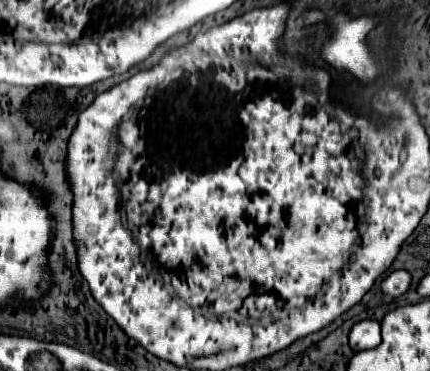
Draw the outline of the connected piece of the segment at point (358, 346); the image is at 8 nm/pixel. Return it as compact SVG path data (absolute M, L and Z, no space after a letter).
M362 320L350 330L350 348L354 352L376 348L380 344L380 324L376 320Z

